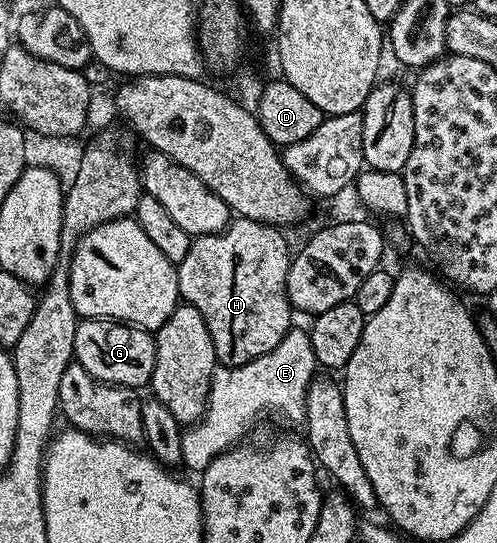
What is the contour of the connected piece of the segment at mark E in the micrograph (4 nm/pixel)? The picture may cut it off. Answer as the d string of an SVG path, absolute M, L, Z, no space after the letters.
M292 326L268 354L240 367L217 367L210 383L209 398L202 417L182 433L182 464L195 472L206 469L227 449L237 445L267 410L298 421L305 413L307 388L318 370L315 351L307 329Z

